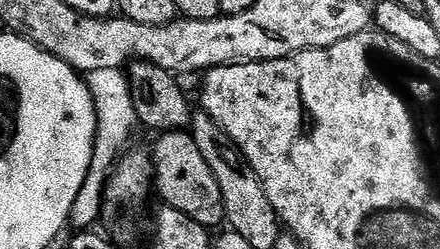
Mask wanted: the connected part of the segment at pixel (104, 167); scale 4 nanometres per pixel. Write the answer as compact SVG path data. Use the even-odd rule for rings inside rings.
M107 67L104 71L91 71L87 74L87 84L95 103L97 134L87 179L83 179L83 187L79 187L79 195L75 195L75 207L71 207L69 216L69 225L77 231L89 231L96 226L93 224L100 219L101 209L106 208L105 187L108 185L118 161L130 148L129 140L132 139L133 132L139 129L135 99L131 95L129 74L125 69Z

